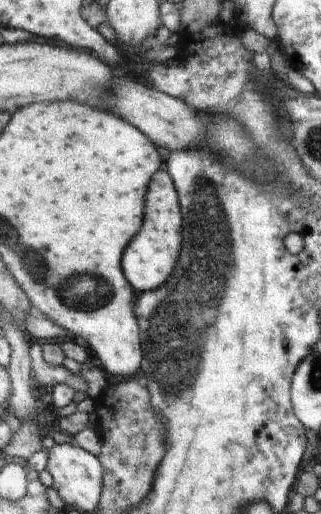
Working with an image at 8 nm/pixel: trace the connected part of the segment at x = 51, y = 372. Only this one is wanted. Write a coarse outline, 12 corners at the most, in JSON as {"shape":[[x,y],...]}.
{"shape":[[41,343],[29,348],[39,391],[68,383],[75,391],[88,391],[88,383],[63,365],[51,366],[42,358]]}

